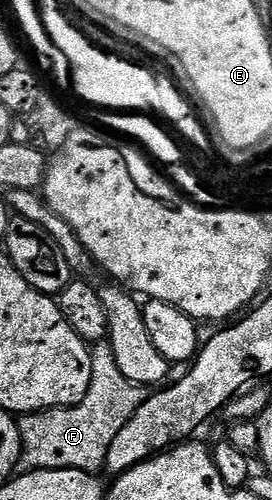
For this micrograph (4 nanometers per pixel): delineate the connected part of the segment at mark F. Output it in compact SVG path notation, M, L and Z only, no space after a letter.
M104 344L97 345L92 350L92 383L88 394L78 405L39 414L25 414L19 419L23 469L28 472L33 470L103 471L114 436L118 436L118 432L128 423L133 412L140 407L141 401L141 391L122 376L122 372L116 367L116 357L111 349Z

